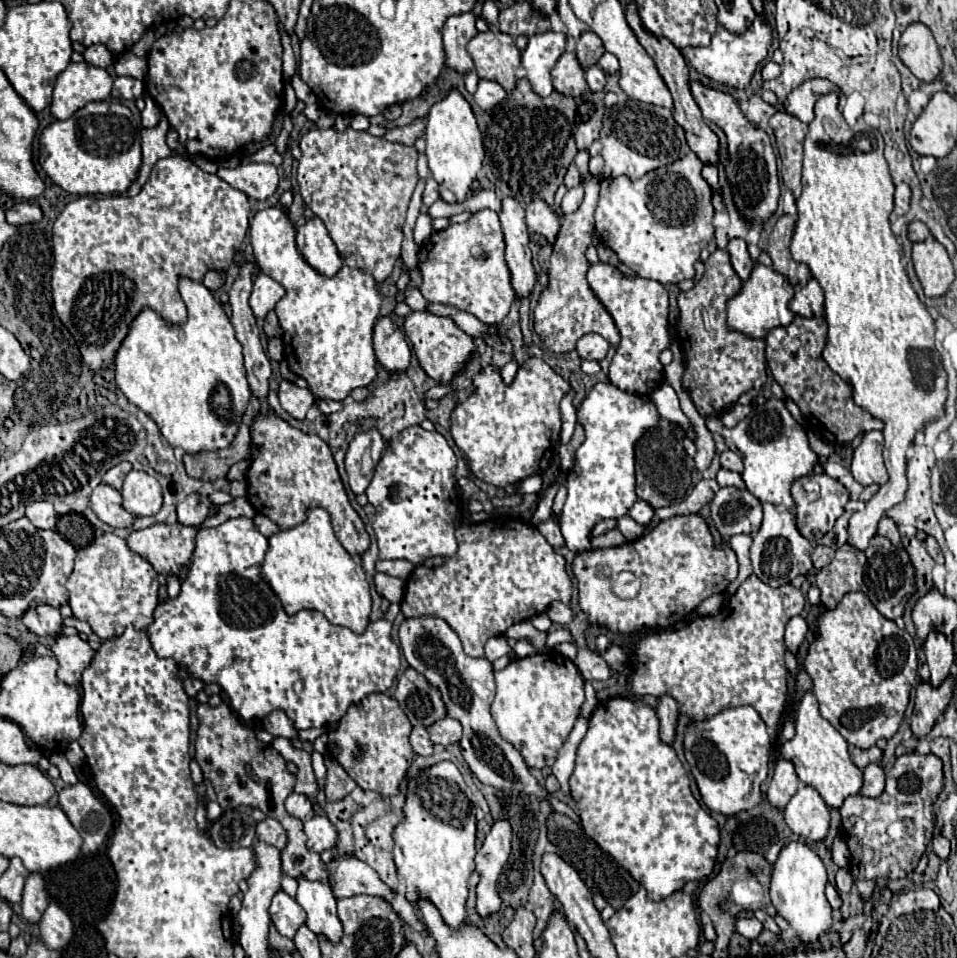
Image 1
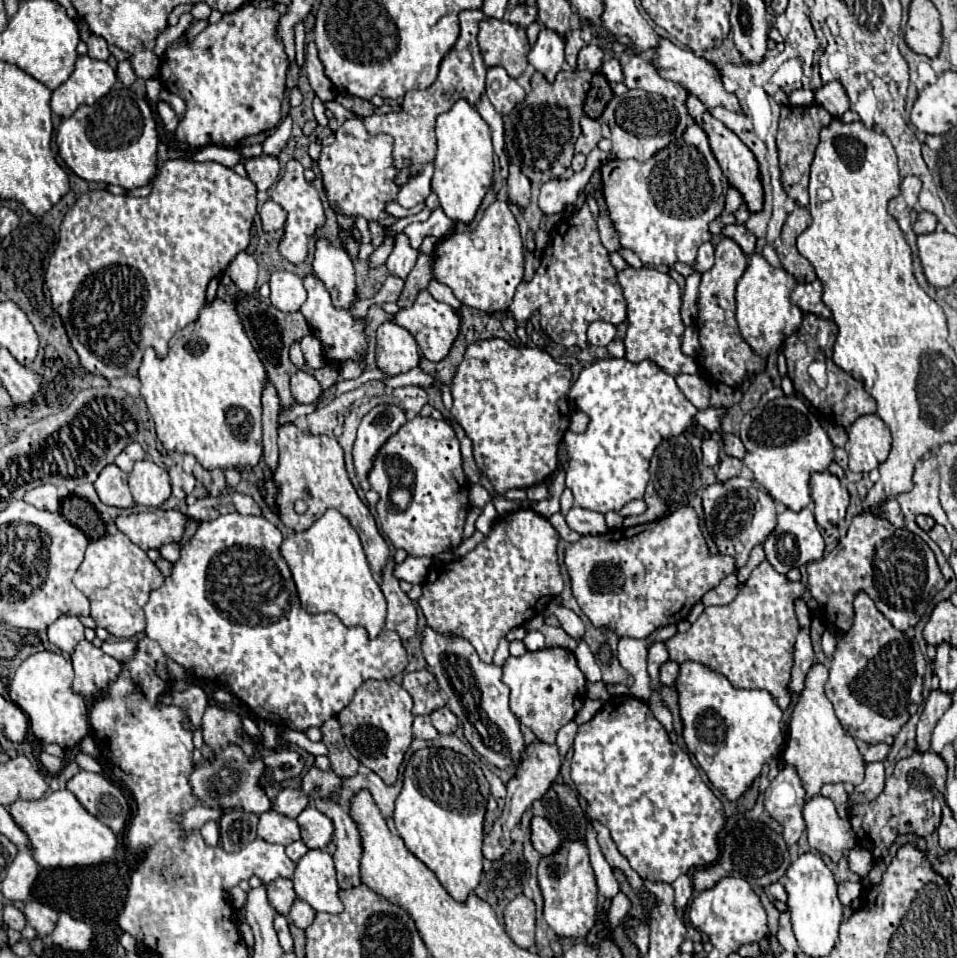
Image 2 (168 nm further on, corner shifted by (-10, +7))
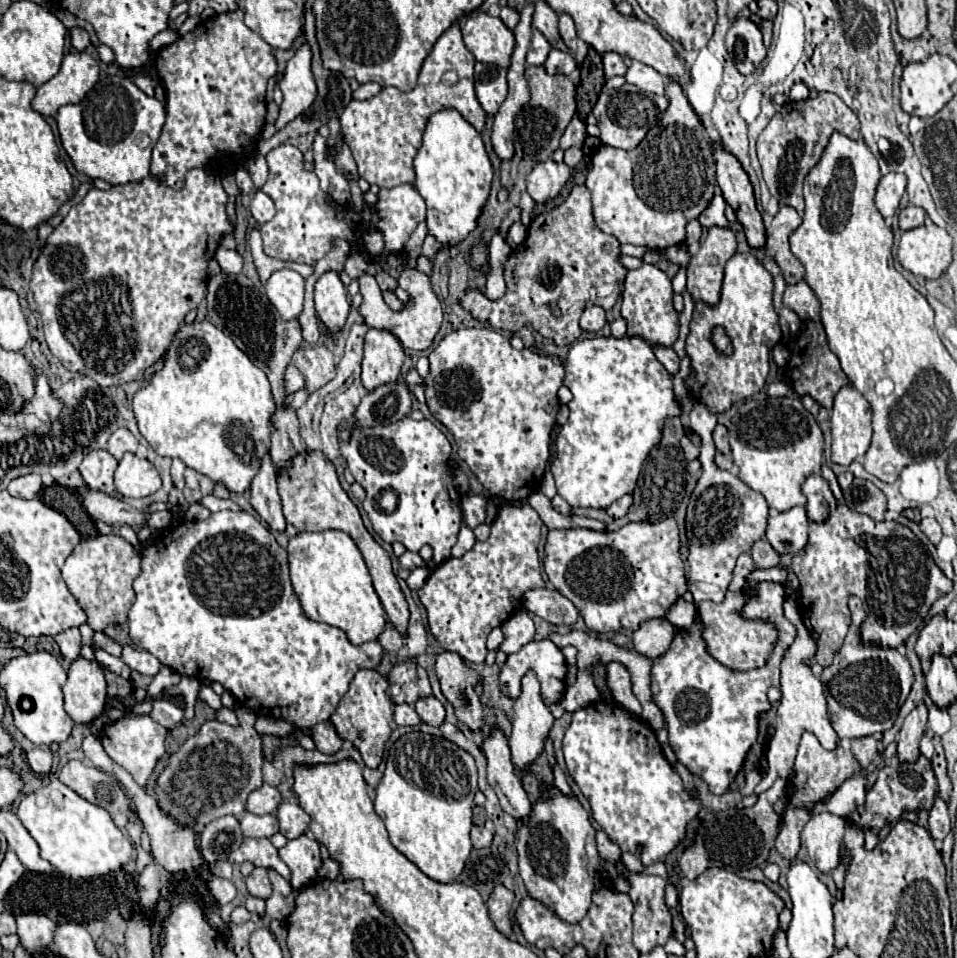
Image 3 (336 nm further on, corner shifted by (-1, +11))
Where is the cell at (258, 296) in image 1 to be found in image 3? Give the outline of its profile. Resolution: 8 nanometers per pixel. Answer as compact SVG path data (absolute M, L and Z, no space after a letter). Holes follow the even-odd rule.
M288 268L272 272L264 284L272 306L284 320L298 318L304 310L304 278Z

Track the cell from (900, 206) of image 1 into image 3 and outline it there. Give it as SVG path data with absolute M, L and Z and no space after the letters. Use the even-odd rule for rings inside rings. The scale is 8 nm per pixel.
M886 174L880 178L878 182L878 188L876 188L876 208L878 212L888 218L888 216L894 216L896 210L898 210L898 204L900 204L900 198L906 190L906 176L904 174Z

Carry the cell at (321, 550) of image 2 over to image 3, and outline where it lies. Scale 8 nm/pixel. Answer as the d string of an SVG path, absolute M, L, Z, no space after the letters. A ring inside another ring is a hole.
M340 530L302 532L290 540L288 560L294 592L310 620L344 630L352 644L378 640L386 626L386 612L372 586L366 562L348 534Z

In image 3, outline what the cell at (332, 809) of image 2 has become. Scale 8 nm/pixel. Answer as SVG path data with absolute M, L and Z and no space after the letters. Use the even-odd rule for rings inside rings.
M324 860L318 868L318 878L330 878L334 880L340 874L340 864L336 860Z

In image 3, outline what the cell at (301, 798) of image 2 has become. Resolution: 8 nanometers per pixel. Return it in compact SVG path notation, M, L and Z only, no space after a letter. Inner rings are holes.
M262 784L260 790L252 790L252 794L248 796L246 810L252 814L274 814L280 802L282 802L280 792L270 784Z

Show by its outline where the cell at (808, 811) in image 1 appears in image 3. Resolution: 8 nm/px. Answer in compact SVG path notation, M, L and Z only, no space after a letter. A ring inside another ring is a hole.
M822 812L814 814L802 830L802 844L808 850L810 860L824 874L832 872L840 864L840 842L844 828L846 820L830 812Z

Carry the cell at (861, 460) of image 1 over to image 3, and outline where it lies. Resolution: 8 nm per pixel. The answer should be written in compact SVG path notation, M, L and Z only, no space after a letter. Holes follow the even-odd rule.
M852 384L842 386L834 396L830 428L832 428L832 462L848 466L850 462L866 454L872 440L872 410L868 406L868 400Z

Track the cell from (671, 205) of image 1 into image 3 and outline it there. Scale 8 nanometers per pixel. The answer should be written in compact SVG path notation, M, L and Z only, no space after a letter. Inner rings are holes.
M666 80L666 96L668 96L668 110L664 118L646 134L644 142L636 146L636 150L616 150L612 146L602 146L588 170L586 186L592 194L592 214L596 226L604 234L612 234L618 238L620 244L636 244L648 246L652 250L668 248L674 244L684 242L686 238L686 224L698 218L706 206L710 204L716 188L716 168L714 168L714 148L710 138L702 132L700 118L692 110L686 94L682 92L678 82Z

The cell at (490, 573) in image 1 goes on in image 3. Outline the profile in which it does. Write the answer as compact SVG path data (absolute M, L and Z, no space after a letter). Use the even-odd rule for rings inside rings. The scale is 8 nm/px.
M504 504L498 510L496 520L492 522L492 534L484 542L476 542L472 550L468 550L462 558L448 558L442 562L426 580L424 588L418 590L420 602L428 612L428 626L436 640L450 652L458 652L464 660L470 662L484 662L486 658L486 638L492 628L500 626L508 620L514 612L520 610L522 596L526 590L544 588L542 572L540 572L540 558L538 558L538 542L540 542L540 516L528 506L514 506Z

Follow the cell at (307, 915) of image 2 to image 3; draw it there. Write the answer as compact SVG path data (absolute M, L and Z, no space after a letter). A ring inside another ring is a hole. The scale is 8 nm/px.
M268 868L272 882L272 894L266 898L266 916L274 920L286 920L294 910L294 892L290 884L272 868Z

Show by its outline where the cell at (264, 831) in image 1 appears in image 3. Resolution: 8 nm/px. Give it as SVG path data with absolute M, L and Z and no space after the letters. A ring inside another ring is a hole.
M244 812L238 816L242 834L246 838L270 838L278 832L278 820L274 814L268 816L256 816L250 812Z

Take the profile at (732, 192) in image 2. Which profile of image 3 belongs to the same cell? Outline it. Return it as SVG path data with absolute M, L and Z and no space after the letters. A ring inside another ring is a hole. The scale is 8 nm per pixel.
M716 186L714 194L716 196L712 198L712 202L710 202L708 208L704 210L704 214L700 214L698 222L700 222L702 226L706 226L706 228L712 228L712 226L722 226L722 228L726 228L726 226L728 226L728 220L726 220L726 216L724 216L726 202L724 202L722 192L718 186Z

